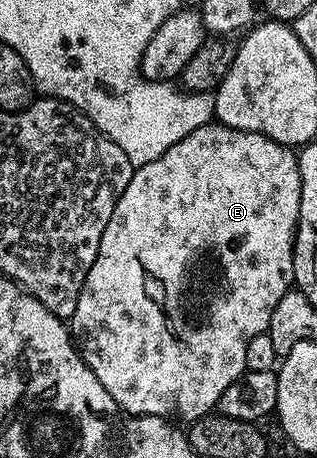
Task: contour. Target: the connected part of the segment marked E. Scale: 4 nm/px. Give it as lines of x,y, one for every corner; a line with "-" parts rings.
220,124
195,128
195,132
171,144
161,156
151,160
151,164
143,164
134,169
127,188
117,198
111,220
107,220
107,228
103,228
95,264
91,264
87,280
83,280
83,288
79,292
79,300
71,319
71,337
78,354
85,361
85,366
95,374
99,384
107,388
111,400
115,400
115,404
124,413
166,420
182,418
185,424
192,424
198,418
206,417
216,407
223,392
227,392
233,381
245,373
247,344
251,344
255,336
268,331
275,304
293,282
293,239
300,195
301,177
297,168
297,154
290,147
281,146
262,134
232,130

